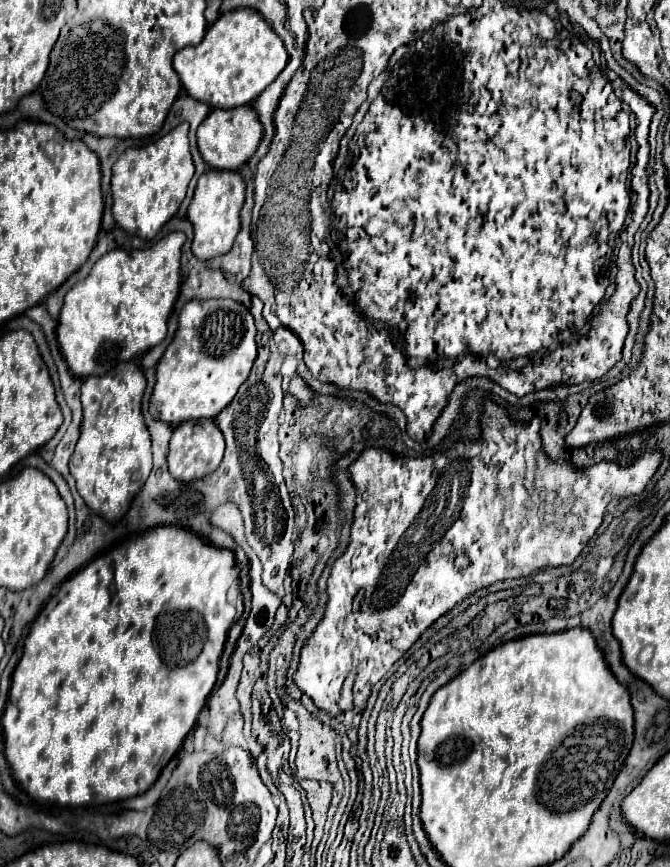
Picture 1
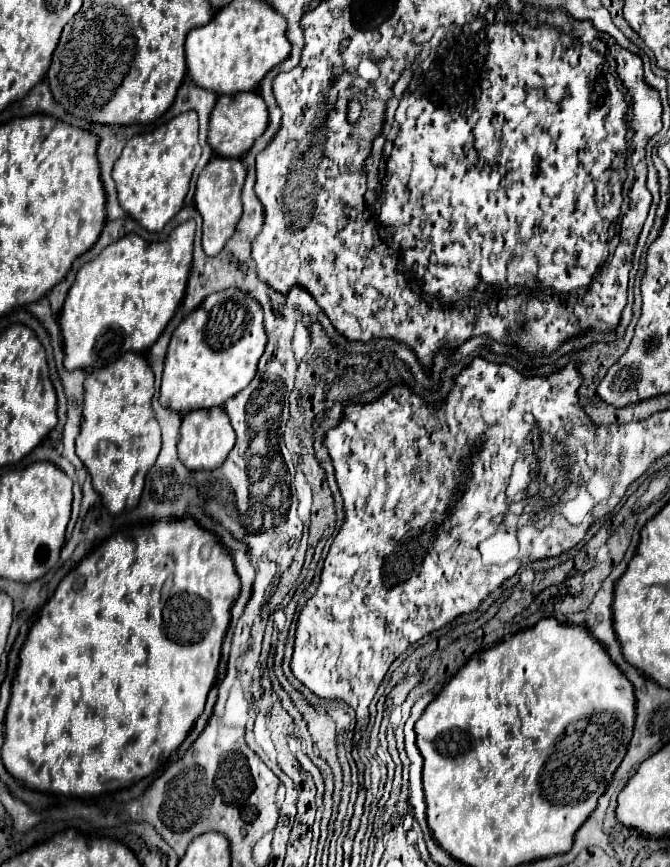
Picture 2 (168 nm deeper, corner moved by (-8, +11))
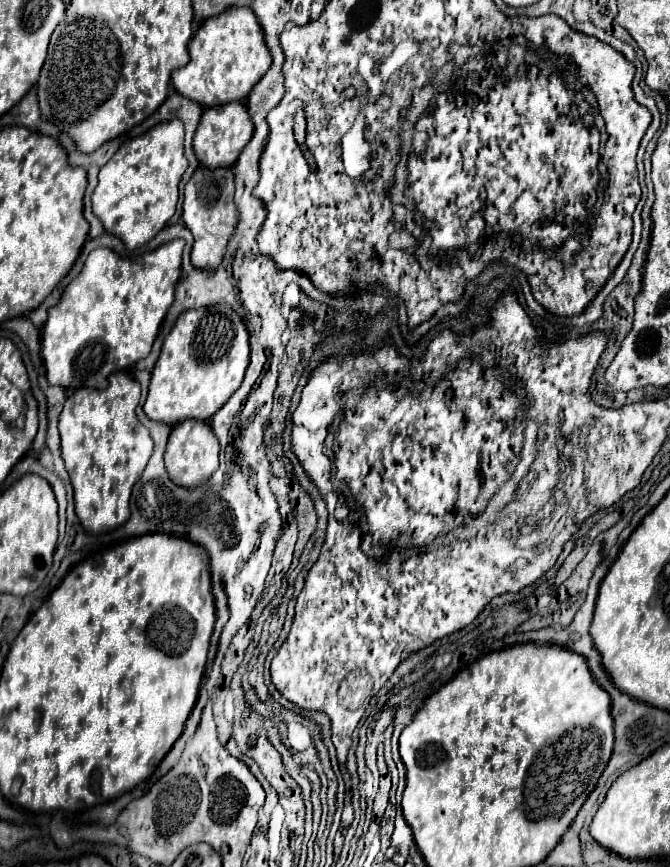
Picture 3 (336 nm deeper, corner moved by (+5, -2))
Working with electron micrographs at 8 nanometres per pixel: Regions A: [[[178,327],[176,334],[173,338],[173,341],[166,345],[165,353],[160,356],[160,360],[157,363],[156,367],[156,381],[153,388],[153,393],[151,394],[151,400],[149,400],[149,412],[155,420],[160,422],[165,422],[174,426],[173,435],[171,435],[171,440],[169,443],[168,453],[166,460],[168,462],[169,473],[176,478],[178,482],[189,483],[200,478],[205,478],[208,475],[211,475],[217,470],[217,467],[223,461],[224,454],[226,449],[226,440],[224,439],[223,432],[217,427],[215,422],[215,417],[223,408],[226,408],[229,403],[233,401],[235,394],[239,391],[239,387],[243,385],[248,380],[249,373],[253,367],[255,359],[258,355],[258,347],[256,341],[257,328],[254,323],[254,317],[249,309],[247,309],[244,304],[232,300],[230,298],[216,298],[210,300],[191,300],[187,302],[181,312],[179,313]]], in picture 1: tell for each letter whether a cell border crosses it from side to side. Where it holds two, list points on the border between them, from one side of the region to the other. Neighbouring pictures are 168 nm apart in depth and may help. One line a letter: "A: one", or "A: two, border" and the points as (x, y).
A: two, border (214, 419), (190, 419), (174, 426)

